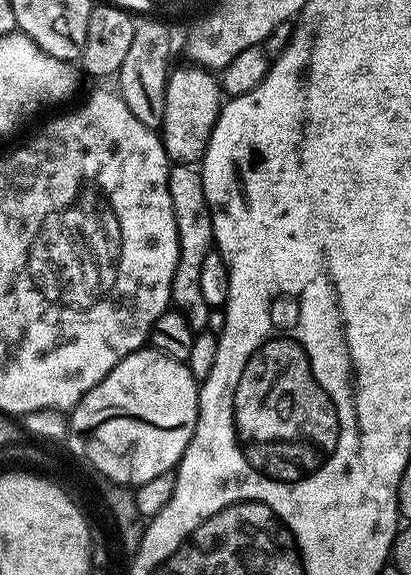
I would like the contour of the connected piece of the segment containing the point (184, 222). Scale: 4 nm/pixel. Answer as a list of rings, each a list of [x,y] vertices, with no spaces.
[[[173,165],[168,171],[168,187],[180,245],[180,255],[172,281],[171,305],[183,316],[186,324],[190,324],[193,332],[199,332],[208,328],[210,307],[202,296],[202,260],[206,260],[206,256],[213,253],[214,250],[212,217],[208,211],[206,192],[202,188],[202,176],[195,165]]]

